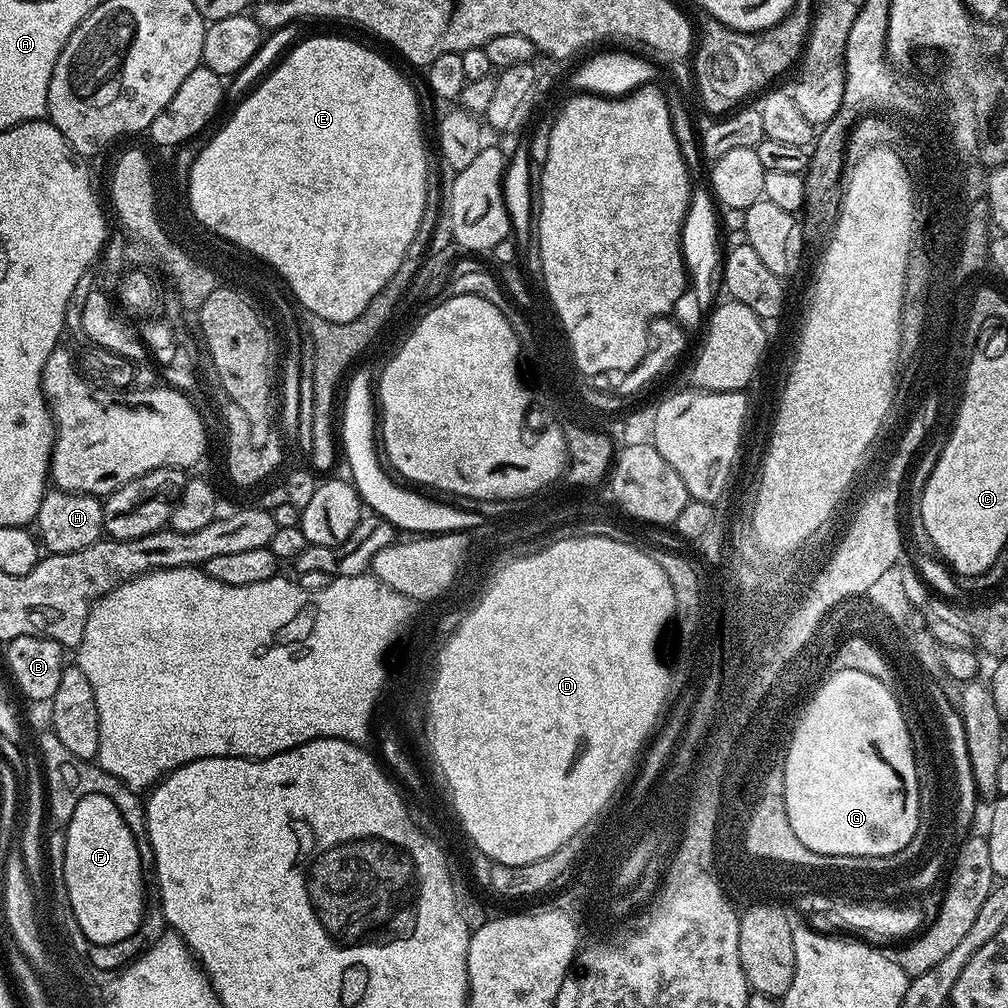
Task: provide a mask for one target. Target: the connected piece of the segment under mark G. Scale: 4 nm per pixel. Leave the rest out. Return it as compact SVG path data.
M859 670L833 671L825 679L821 679L818 687L811 693L810 699L803 707L803 717L798 729L793 732L794 742L789 746L792 754L788 763L788 792L786 797L786 815L790 820L790 827L798 834L799 841L804 846L810 846L810 850L824 855L862 855L867 857L888 856L898 854L913 838L919 824L919 778L916 769L915 750L912 740L904 736L904 724L900 721L899 702L896 696L886 686L872 677L870 674Z

